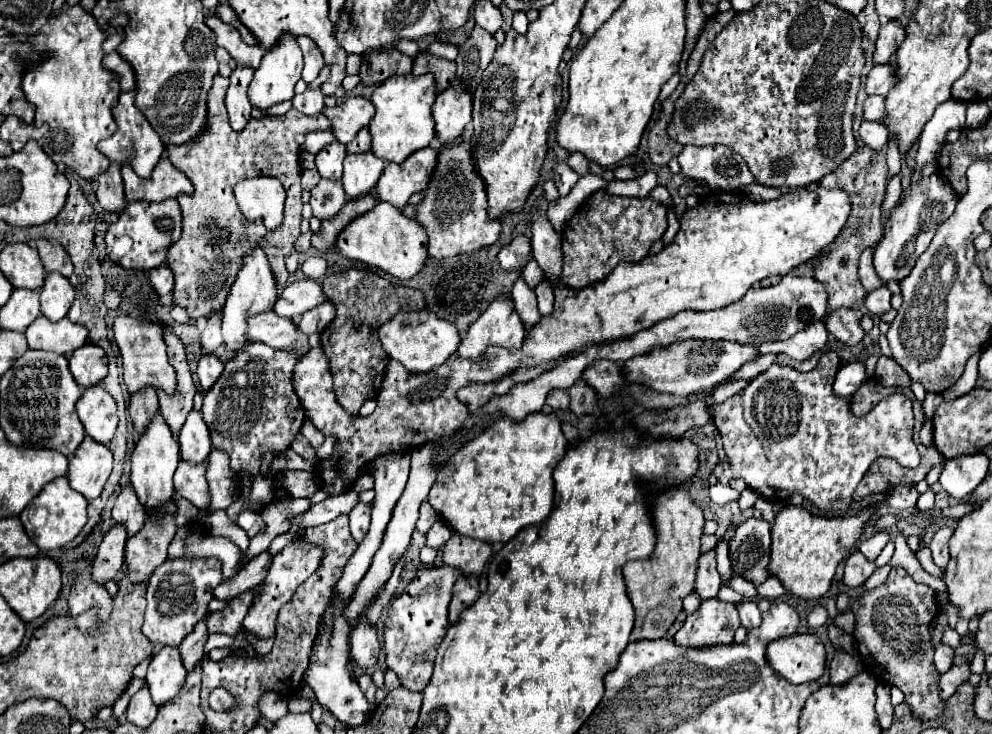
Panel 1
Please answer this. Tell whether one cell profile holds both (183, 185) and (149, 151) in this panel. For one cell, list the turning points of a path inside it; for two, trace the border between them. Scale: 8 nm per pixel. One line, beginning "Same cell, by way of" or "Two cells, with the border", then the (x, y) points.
Two cells, with the border (122, 165), (129, 163), (133, 167), (135, 174), (143, 178), (149, 178), (153, 169), (159, 163), (161, 156), (165, 154)

